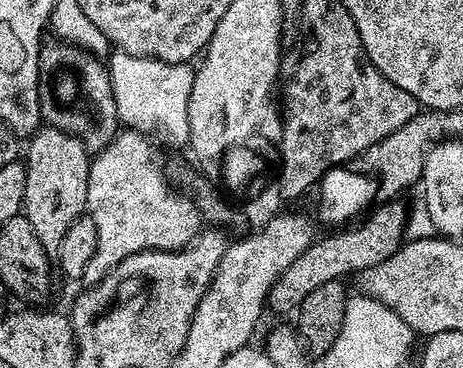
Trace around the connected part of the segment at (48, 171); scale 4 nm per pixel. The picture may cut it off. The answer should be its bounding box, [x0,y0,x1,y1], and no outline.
[24,124,92,252]

